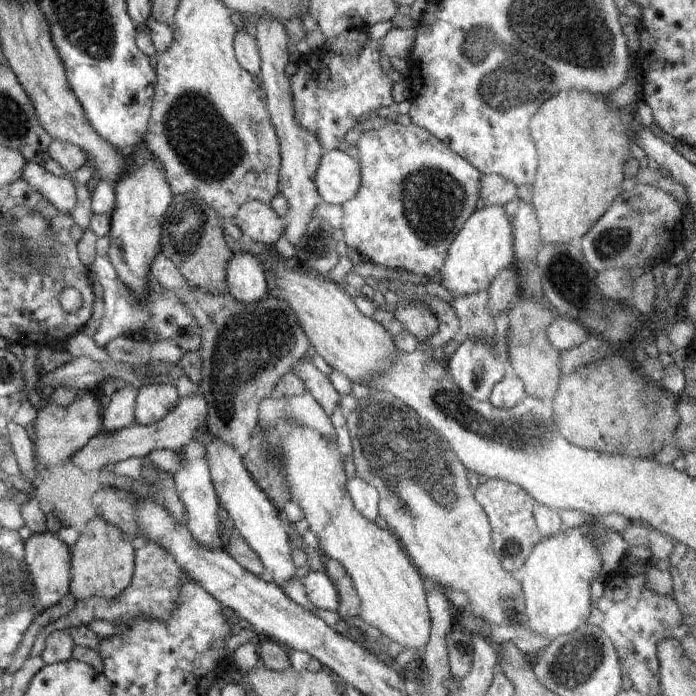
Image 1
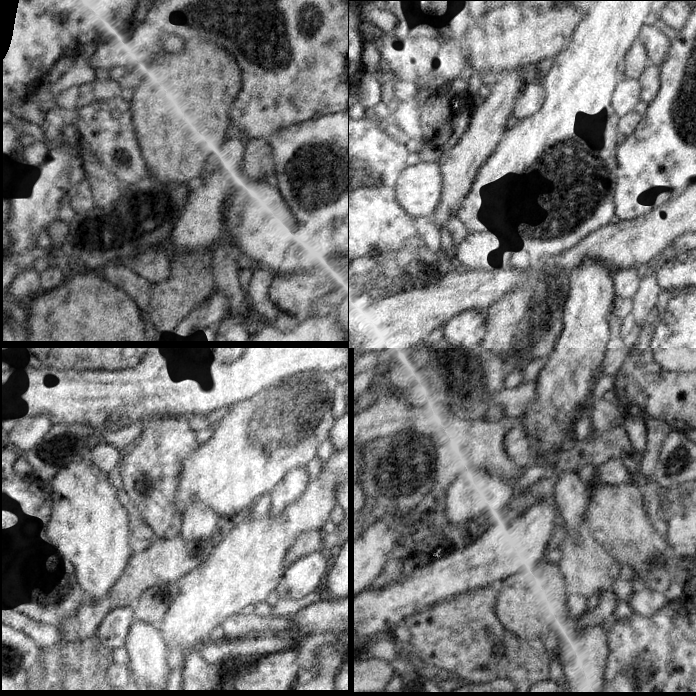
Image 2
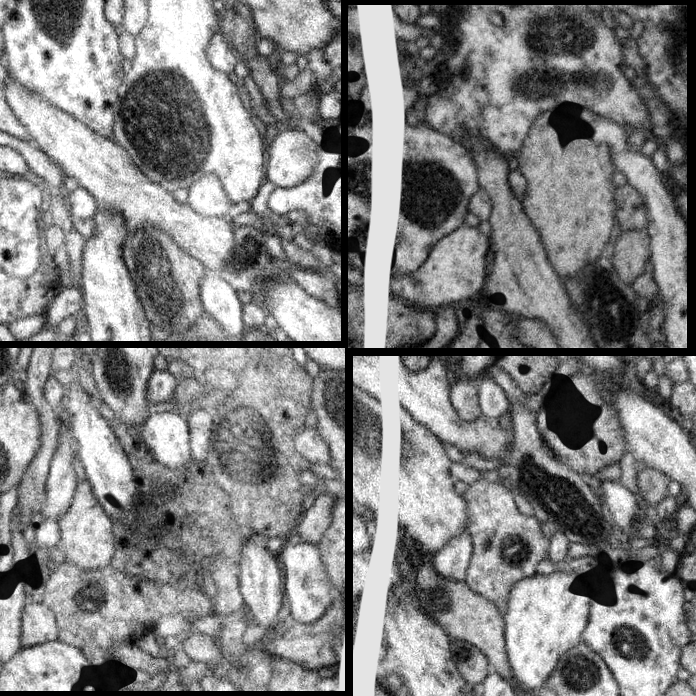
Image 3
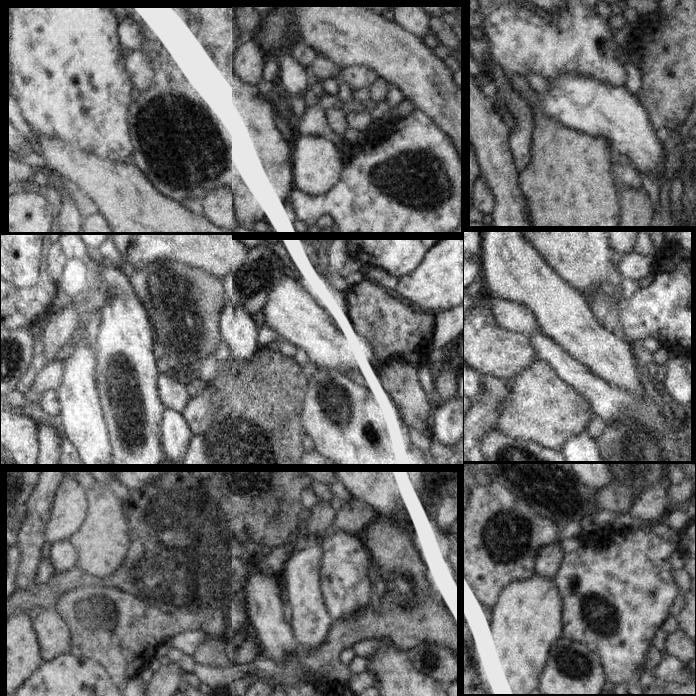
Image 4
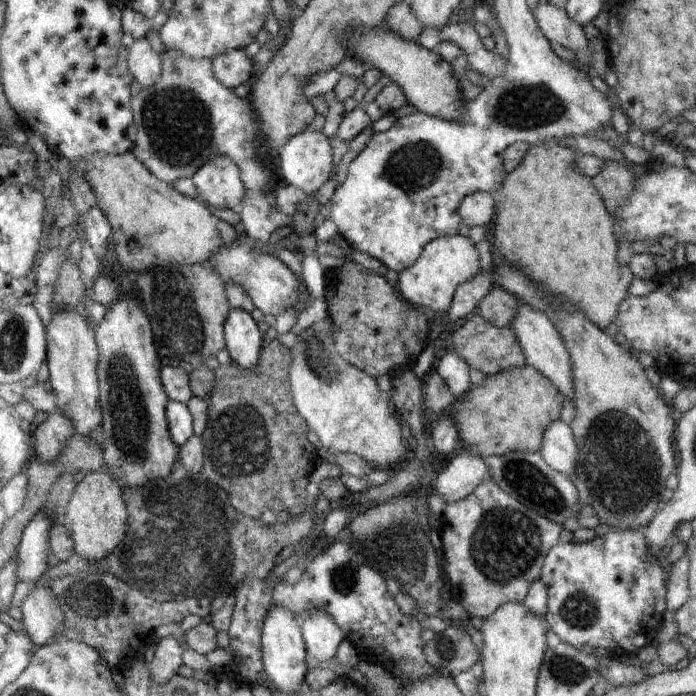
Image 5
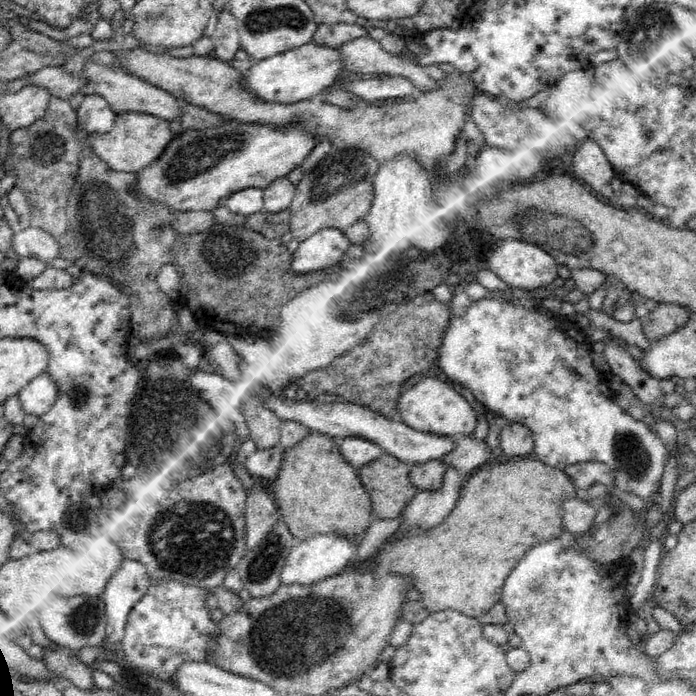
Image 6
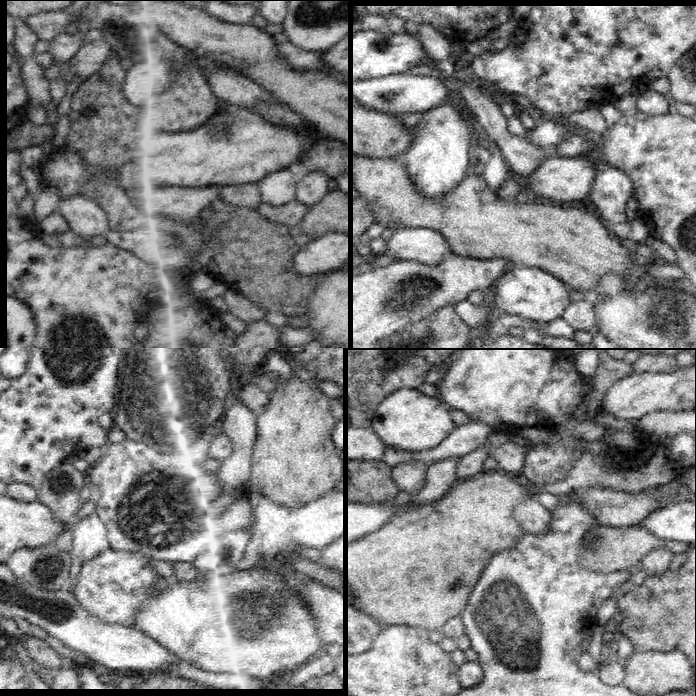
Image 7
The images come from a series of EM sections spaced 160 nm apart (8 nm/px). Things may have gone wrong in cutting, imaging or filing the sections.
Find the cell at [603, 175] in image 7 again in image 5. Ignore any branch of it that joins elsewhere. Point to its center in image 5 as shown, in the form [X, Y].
[232, 69]

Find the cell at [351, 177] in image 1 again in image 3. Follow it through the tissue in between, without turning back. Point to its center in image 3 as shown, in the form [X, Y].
[292, 155]

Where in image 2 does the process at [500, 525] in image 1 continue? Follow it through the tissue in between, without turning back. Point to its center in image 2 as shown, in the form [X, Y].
[149, 475]

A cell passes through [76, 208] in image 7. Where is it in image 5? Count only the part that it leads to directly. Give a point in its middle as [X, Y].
[168, 658]

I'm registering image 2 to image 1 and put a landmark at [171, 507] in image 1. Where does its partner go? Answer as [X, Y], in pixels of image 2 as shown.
[476, 541]

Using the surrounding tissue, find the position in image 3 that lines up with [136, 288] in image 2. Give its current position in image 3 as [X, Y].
[579, 367]

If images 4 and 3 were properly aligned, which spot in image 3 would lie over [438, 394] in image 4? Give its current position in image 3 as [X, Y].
[448, 396]

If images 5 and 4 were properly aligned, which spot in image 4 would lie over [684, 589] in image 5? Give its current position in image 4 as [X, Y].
[689, 583]

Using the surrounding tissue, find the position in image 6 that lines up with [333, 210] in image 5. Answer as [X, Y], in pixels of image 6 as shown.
[482, 300]

